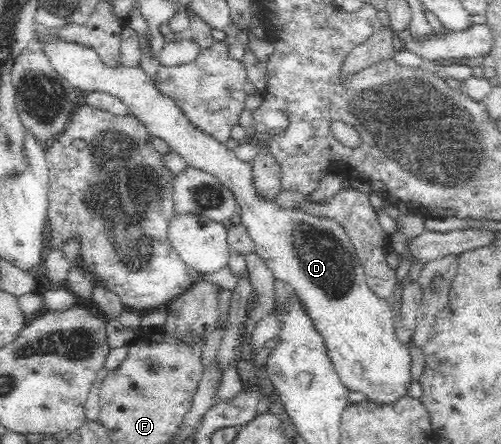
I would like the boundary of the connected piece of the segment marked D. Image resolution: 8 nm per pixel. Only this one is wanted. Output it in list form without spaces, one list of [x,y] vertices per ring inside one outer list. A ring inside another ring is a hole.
[[[64,41],[41,43],[53,69],[67,80],[77,91],[108,93],[118,97],[128,113],[137,118],[147,129],[152,139],[164,141],[175,155],[179,155],[188,167],[199,169],[205,173],[217,176],[222,185],[230,189],[237,200],[236,221],[245,226],[255,244],[257,255],[271,268],[277,279],[293,287],[295,293],[303,300],[315,328],[324,338],[328,357],[335,368],[341,384],[347,391],[363,393],[369,402],[379,405],[393,405],[407,396],[411,382],[410,349],[402,345],[394,331],[393,307],[391,301],[380,300],[369,288],[366,282],[364,267],[356,254],[345,230],[334,221],[320,220],[296,209],[279,209],[274,201],[263,201],[256,197],[252,184],[252,167],[250,162],[237,158],[233,150],[225,144],[215,141],[206,133],[200,132],[183,116],[180,107],[175,102],[157,91],[152,78],[147,76],[141,67],[111,69],[100,62],[99,56],[91,48]]]

